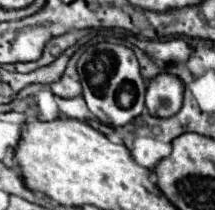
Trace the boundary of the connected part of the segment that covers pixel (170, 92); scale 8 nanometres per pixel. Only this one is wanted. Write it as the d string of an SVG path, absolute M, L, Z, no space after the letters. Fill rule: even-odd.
M172 73L156 75L146 91L146 109L156 117L172 117L182 107L184 83Z

